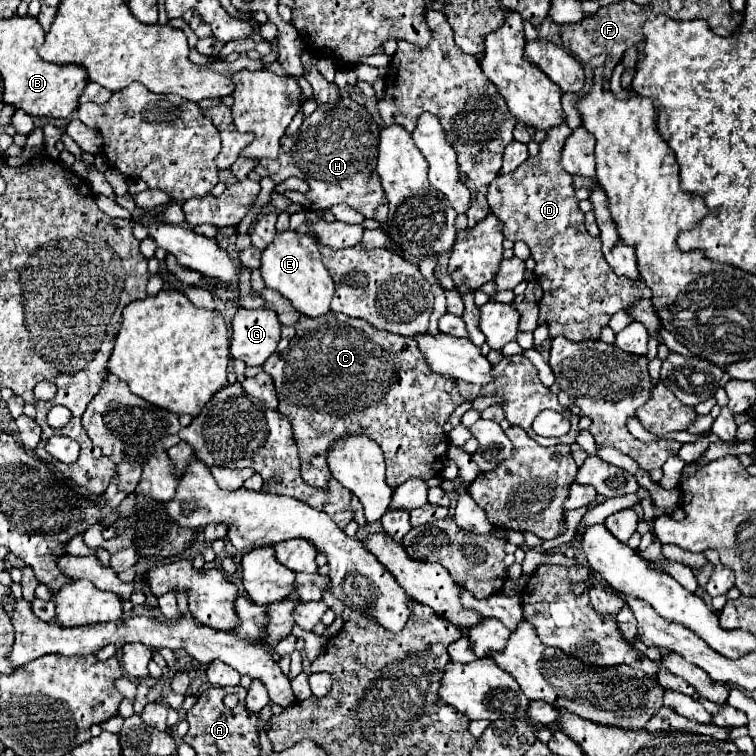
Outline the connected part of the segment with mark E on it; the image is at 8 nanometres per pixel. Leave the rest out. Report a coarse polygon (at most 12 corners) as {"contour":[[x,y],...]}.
{"contour":[[281,232],[261,256],[267,288],[299,314],[329,312],[317,238]]}

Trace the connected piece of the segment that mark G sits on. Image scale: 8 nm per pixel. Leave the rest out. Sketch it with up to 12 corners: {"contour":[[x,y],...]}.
{"contour":[[267,308],[237,310],[231,358],[263,366],[281,324]]}

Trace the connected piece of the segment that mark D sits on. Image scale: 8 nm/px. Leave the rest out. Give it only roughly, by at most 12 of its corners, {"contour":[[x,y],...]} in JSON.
{"contour":[[571,128],[491,182],[551,340],[599,340],[653,292],[617,278],[559,164]]}

